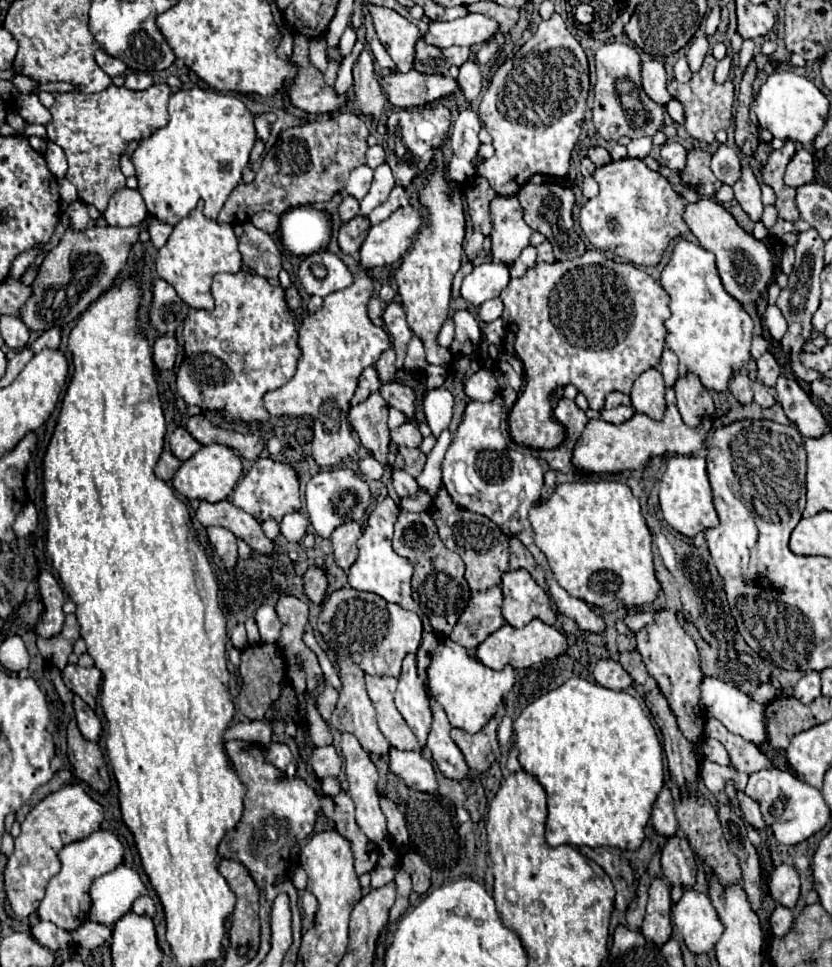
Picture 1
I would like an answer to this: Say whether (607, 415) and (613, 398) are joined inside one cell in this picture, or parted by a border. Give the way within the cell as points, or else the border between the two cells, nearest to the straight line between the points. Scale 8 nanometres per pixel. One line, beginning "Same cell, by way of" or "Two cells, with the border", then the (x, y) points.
Two cells, with the border (605, 408), (613, 409), (614, 407), (619, 407), (620, 405), (625, 405), (626, 407), (632, 406)

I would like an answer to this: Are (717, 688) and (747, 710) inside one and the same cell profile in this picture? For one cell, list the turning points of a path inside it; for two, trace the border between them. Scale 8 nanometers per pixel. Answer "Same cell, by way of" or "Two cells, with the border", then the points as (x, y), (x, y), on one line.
Same cell, by way of (732, 699)

